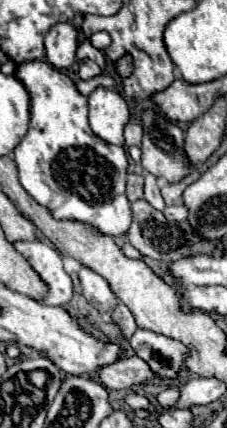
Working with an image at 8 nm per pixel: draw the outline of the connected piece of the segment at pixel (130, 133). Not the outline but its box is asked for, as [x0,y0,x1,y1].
[125,124,143,146]

